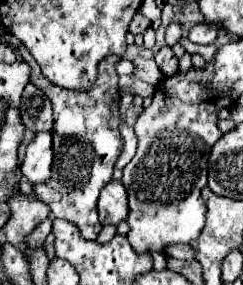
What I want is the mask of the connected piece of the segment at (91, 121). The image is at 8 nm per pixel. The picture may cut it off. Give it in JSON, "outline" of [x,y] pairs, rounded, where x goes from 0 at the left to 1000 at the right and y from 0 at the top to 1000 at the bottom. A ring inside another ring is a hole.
{"outline":[[[78,158],[78,186],[95,214],[128,228],[128,291],[202,340],[218,368],[218,396],[259,396],[259,467],[235,467],[226,453],[218,467],[235,481],[309,481],[309,509],[317,509],[317,516],[218,516],[226,572],[210,586],[210,628],[193,642],[136,649],[136,670],[177,712],[210,726],[218,761],[309,782],[342,839],[391,846],[416,811],[416,782],[399,768],[399,691],[407,691],[407,670],[432,656],[432,642],[465,628],[473,565],[506,516],[498,467],[490,467],[490,425],[498,425],[490,298],[481,298],[490,263],[473,249],[473,221],[490,214],[490,200],[424,207],[407,221],[424,228],[424,256],[407,263],[391,305],[358,326],[317,326],[317,319],[251,312],[218,298],[202,277],[185,277],[136,193],[95,158]]]}

